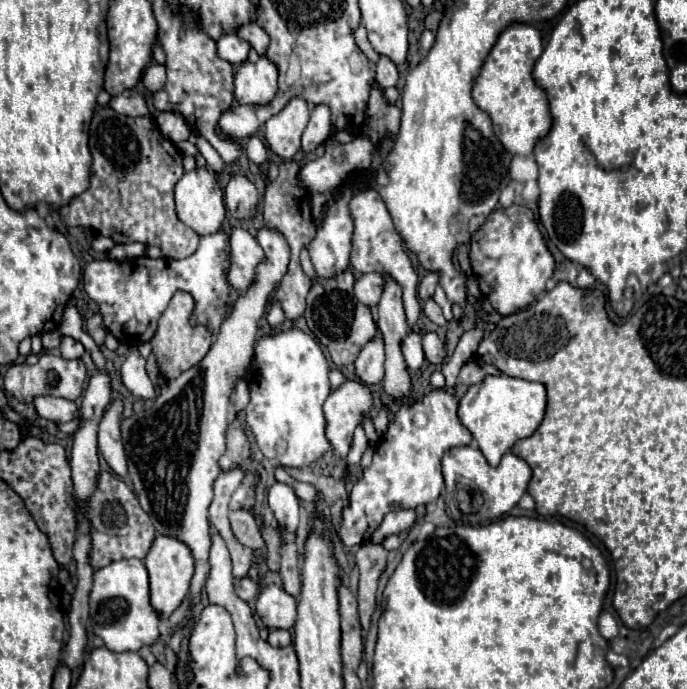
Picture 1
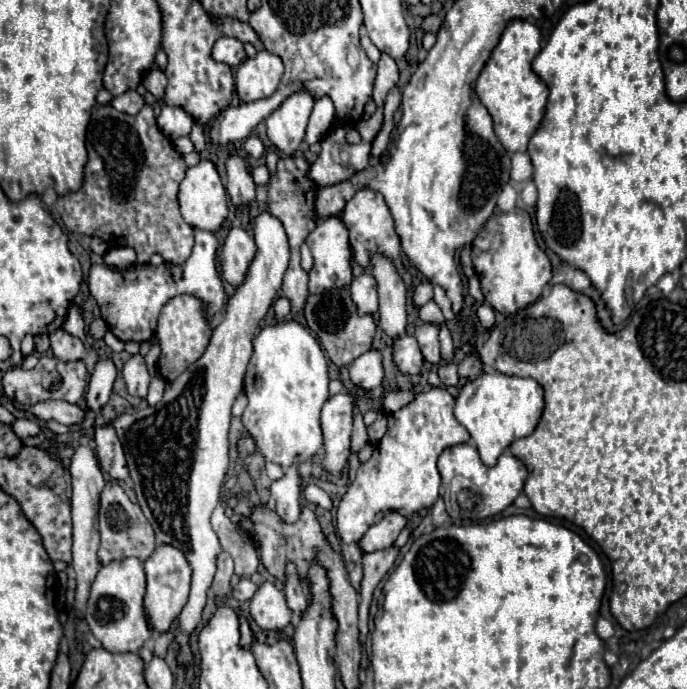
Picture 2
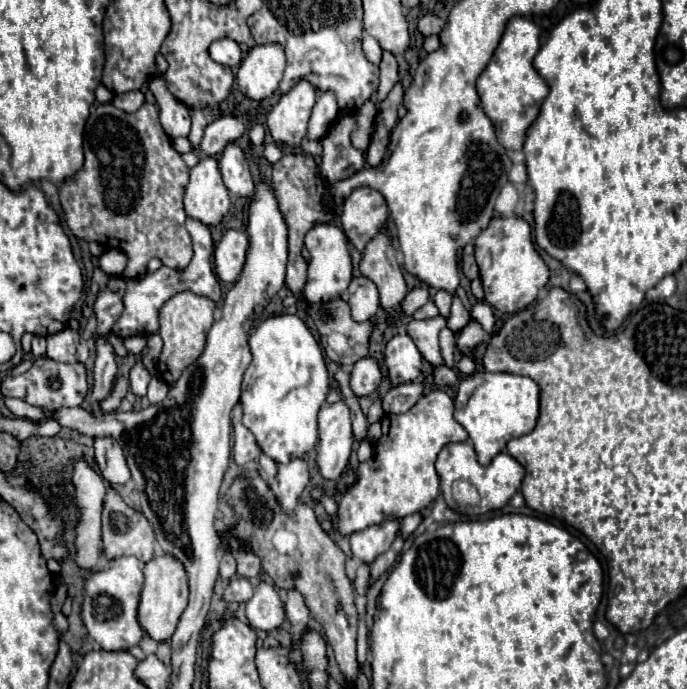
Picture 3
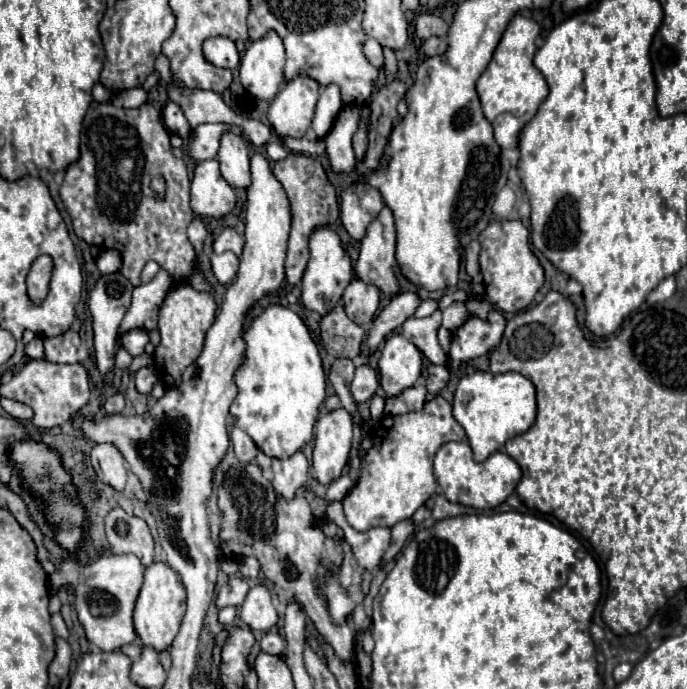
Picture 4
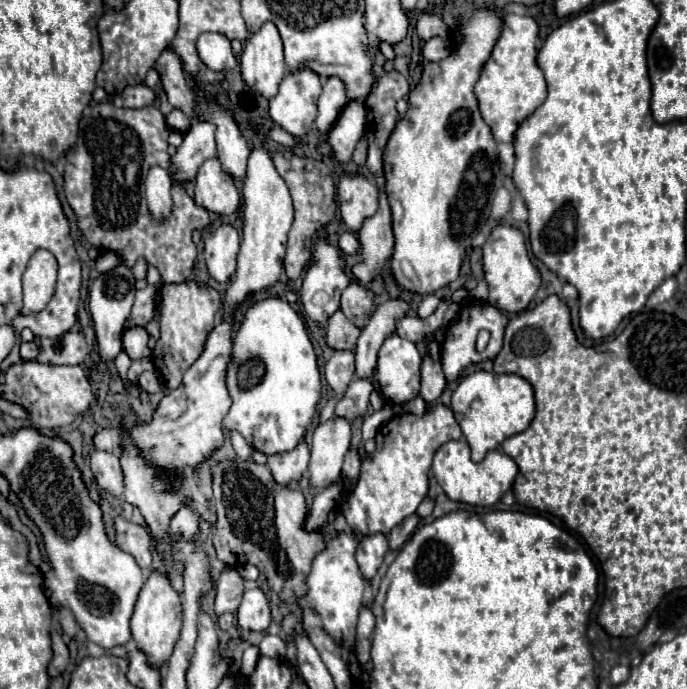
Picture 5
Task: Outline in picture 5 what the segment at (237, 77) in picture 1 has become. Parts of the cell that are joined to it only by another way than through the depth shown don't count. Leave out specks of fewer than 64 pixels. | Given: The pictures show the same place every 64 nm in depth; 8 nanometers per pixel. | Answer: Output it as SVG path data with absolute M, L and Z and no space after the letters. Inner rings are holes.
M264 22L260 30L250 34L240 64L242 78L254 92L260 92L266 98L272 98L278 92L280 80L286 76L286 62L276 24Z

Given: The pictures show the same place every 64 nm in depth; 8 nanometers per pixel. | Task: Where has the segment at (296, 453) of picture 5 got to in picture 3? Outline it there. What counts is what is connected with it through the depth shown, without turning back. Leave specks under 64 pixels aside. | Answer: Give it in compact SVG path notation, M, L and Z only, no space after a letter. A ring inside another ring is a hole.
M304 458L290 460L288 464L278 464L278 474L272 478L270 488L274 490L280 506L292 514L294 506L308 484L308 464Z

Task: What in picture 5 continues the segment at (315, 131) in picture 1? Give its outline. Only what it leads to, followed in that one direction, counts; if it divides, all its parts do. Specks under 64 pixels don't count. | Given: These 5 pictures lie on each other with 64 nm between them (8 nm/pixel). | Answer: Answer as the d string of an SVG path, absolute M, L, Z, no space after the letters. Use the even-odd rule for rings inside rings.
M330 76L324 80L324 90L318 100L318 118L316 128L320 132L328 132L342 108L348 104L344 82L338 76Z

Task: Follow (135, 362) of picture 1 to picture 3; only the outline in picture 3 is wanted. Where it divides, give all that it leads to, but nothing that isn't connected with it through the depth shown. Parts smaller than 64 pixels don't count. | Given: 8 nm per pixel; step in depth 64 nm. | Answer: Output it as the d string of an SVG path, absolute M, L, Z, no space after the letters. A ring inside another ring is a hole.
M136 362L134 368L130 370L130 390L136 396L146 396L146 388L150 384L150 372L144 368L142 362Z

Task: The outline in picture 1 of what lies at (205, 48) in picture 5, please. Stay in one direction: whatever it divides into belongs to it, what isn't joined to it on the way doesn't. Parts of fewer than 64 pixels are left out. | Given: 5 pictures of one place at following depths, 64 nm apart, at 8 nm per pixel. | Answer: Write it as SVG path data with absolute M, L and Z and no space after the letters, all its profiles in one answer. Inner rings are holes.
M224 34L216 42L216 54L222 60L230 62L232 66L240 66L248 58L248 50L250 50L250 44L236 34Z

